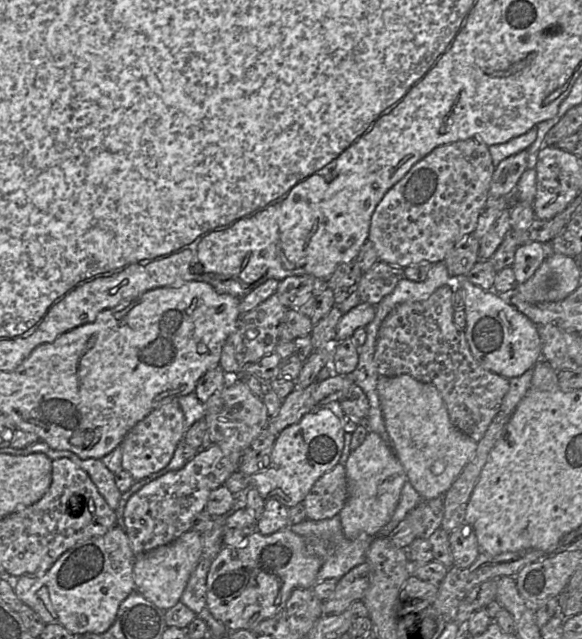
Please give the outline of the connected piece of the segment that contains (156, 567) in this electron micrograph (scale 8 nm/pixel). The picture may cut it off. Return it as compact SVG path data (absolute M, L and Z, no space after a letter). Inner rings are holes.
M189 530L170 544L136 557L133 566L135 590L158 608L168 610L180 601L187 582L201 559L201 534Z

